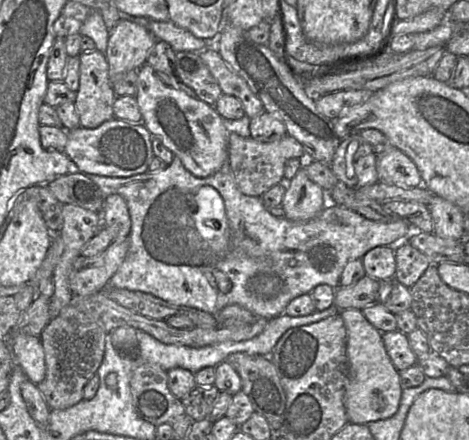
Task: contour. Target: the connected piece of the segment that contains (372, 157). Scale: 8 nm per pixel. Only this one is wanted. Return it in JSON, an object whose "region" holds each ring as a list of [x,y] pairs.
{"region":[[[352,134],[340,142],[330,164],[339,183],[362,188],[378,182],[378,156],[360,134]]]}

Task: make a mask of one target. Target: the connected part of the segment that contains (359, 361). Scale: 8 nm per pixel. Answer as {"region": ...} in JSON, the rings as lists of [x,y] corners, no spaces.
{"region":[[[362,310],[340,312],[347,331],[348,381],[344,405],[348,423],[368,424],[392,417],[400,406],[402,390],[398,370],[394,367],[382,340],[382,333],[364,316]]]}

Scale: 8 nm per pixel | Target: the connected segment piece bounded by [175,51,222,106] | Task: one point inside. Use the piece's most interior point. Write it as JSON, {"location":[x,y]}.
{"location":[192,71]}

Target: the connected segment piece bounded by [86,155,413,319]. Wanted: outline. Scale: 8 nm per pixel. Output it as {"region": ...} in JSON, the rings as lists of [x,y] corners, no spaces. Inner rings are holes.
{"region":[[[229,155],[227,164],[219,171],[206,178],[199,178],[192,175],[185,169],[181,160],[176,156],[173,157],[171,164],[169,164],[162,171],[146,171],[145,173],[133,175],[130,177],[107,177],[96,174],[86,175],[98,186],[105,198],[112,194],[118,194],[122,196],[127,204],[130,215],[131,228],[128,235],[128,252],[123,263],[110,279],[109,287],[148,293],[155,297],[161,298],[164,301],[172,303],[173,305],[196,308],[213,314],[214,316],[216,316],[224,307],[237,304],[249,310],[253,314],[264,317],[266,319],[277,317],[284,313],[285,308],[290,301],[300,295],[310,294],[318,285],[327,284],[334,289],[338,288],[340,286],[340,277],[348,262],[355,259],[362,259],[369,250],[375,247],[395,246],[402,241],[407,241],[406,239],[413,232],[413,229],[402,220],[395,220],[387,223],[373,221],[365,218],[364,216],[349,208],[336,205],[334,203],[328,203],[316,217],[304,222],[291,221],[286,218],[275,217],[265,208],[262,197],[248,196],[239,190],[229,169]],[[258,274],[270,274],[279,277],[282,281],[281,290],[274,297],[258,296],[251,290],[251,279]]]}

